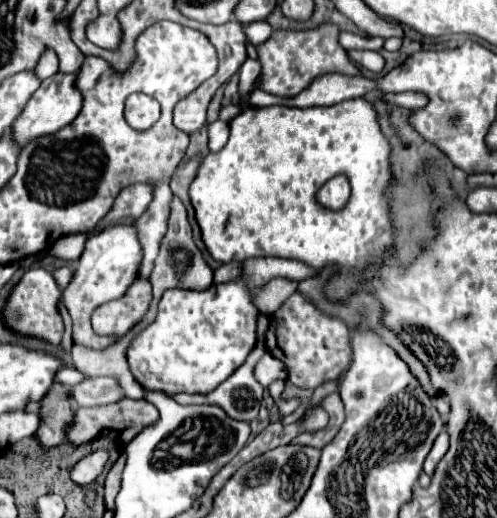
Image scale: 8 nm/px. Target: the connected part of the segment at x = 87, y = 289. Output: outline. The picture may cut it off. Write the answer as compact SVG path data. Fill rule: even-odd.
M116 222L116 224L110 224L108 228L104 228L100 234L88 238L86 248L76 262L74 276L62 292L62 302L72 318L74 344L94 348L94 350L102 350L112 344L110 338L94 334L94 330L90 326L90 316L100 304L110 302L110 300L118 300L126 294L130 284L138 278L140 262L142 262L142 248L140 248L138 230L134 224Z

